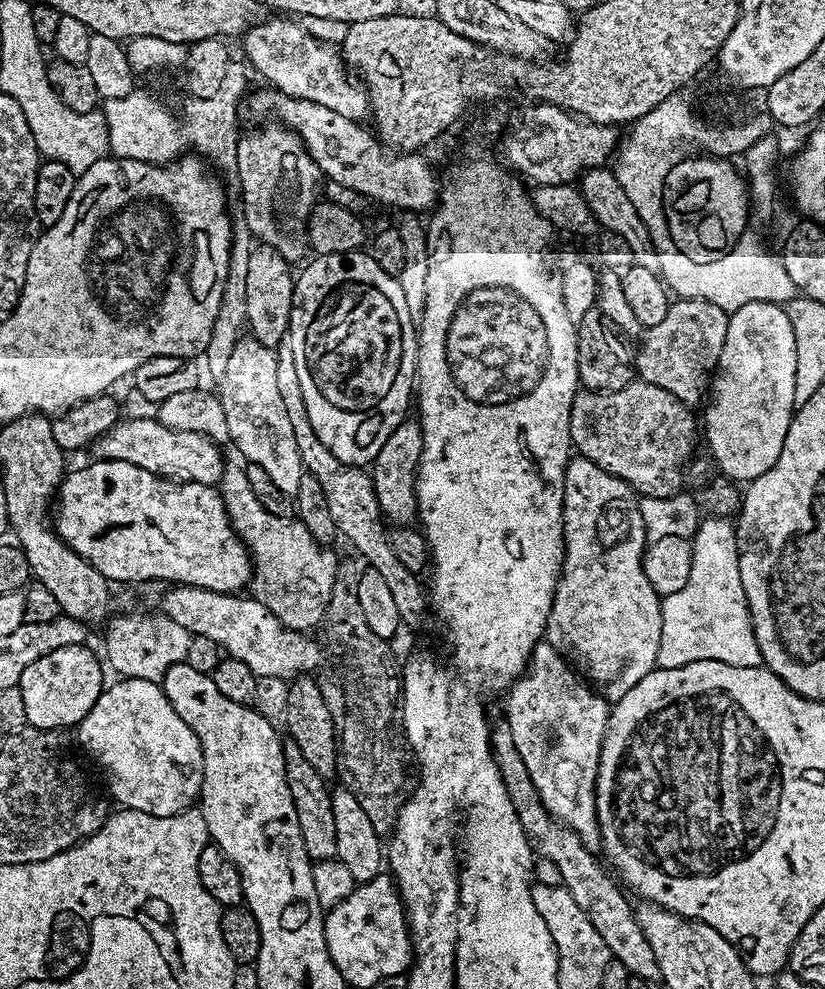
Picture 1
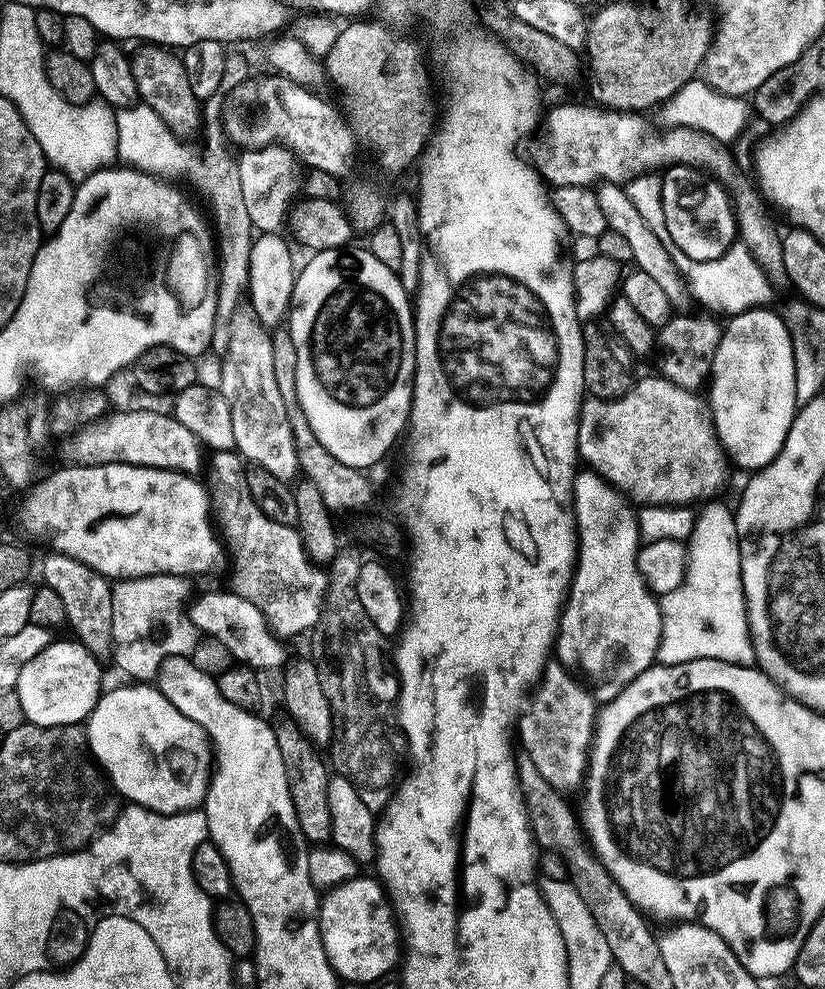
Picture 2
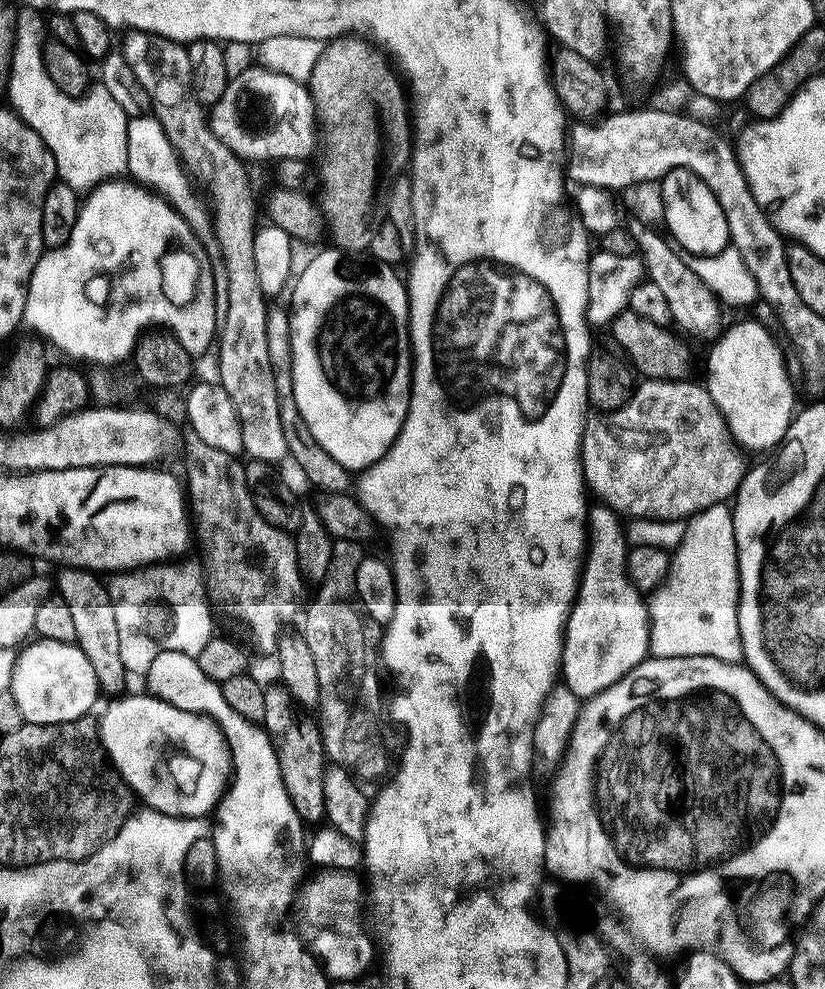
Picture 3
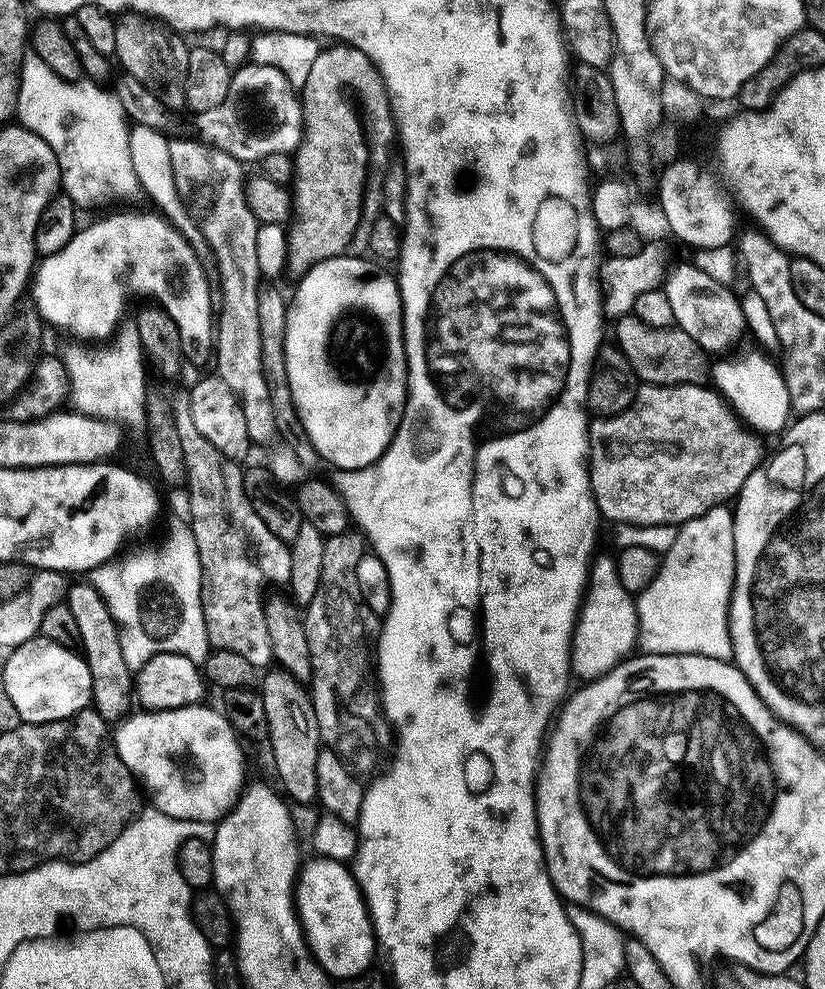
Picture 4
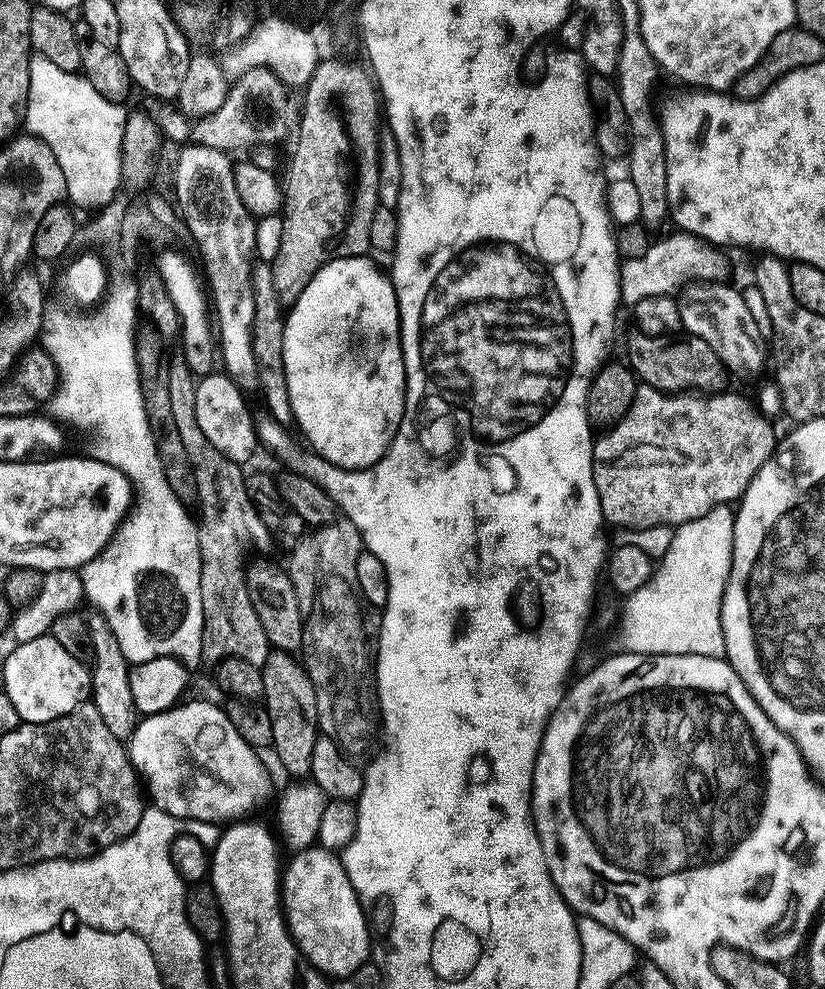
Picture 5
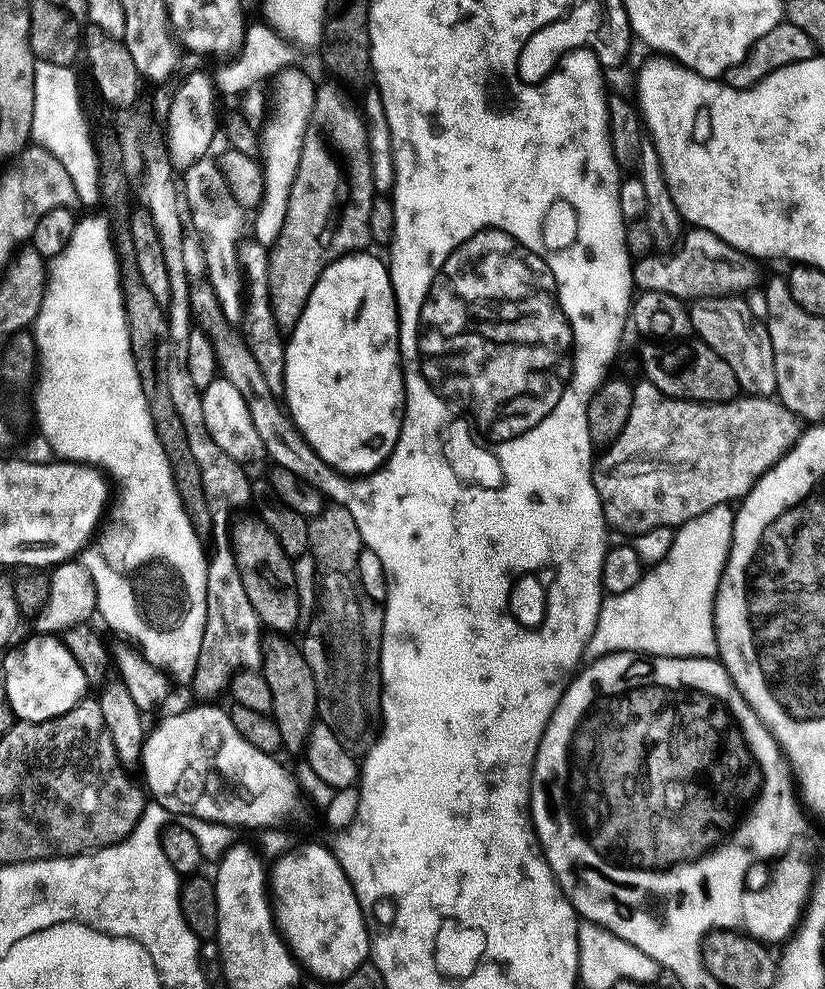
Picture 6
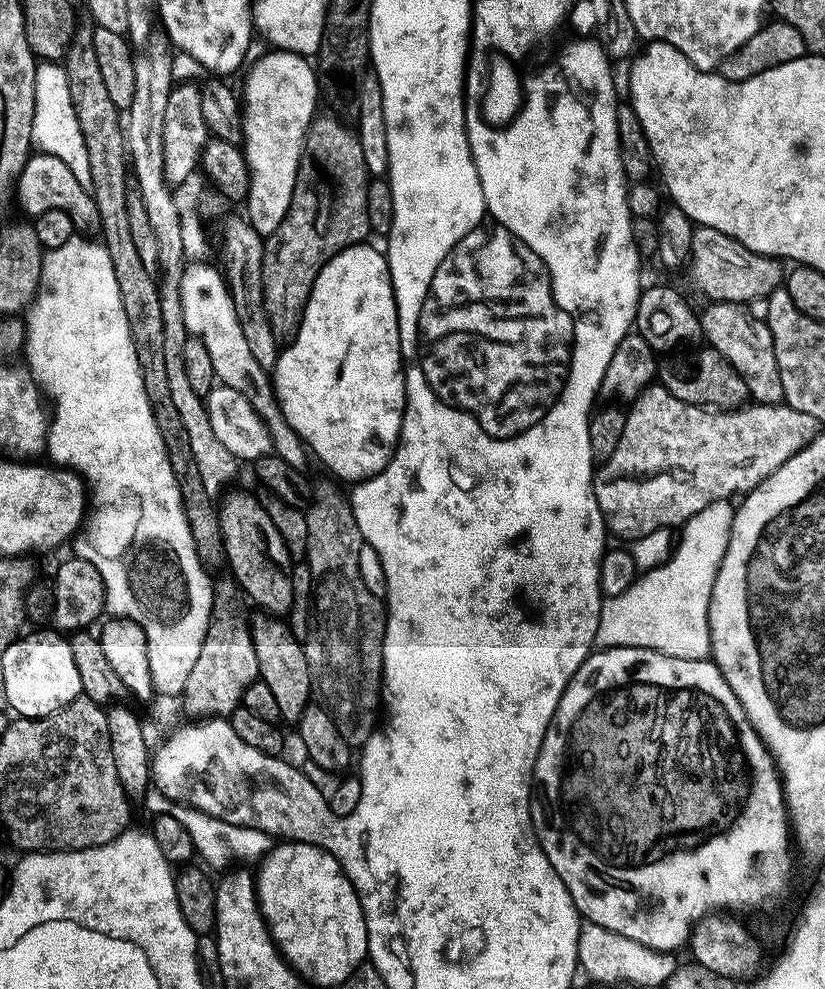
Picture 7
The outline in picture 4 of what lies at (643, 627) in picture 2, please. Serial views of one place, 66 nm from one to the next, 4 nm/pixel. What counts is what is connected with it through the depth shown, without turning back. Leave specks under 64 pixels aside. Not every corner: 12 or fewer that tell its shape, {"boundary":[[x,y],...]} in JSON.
{"boundary":[[597,555],[570,672],[596,680],[633,651],[633,593]]}

